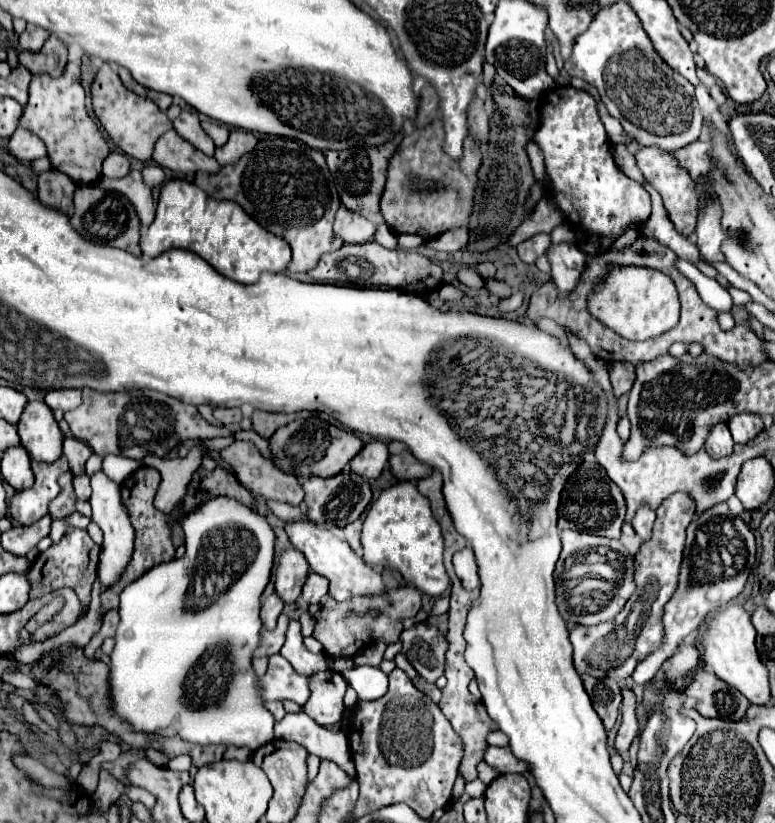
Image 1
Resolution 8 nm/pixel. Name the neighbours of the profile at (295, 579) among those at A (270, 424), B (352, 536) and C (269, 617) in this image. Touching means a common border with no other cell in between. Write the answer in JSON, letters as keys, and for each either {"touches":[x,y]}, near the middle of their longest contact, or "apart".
{"A":"apart","B":"apart","C":{"touches":[280,599]}}

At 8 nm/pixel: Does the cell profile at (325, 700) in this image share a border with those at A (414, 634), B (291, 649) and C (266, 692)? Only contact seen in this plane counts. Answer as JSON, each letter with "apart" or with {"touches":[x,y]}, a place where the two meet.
{"A":"apart","B":{"touches":[318,672]},"C":{"touches":[309,691]}}

